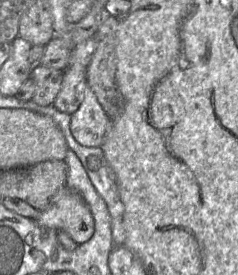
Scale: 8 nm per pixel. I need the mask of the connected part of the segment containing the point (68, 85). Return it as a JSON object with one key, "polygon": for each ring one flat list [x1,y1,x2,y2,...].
{"polygon":[[72,63,64,70,63,81,59,93,53,103,54,107,72,115,80,106,87,84,87,67]]}

